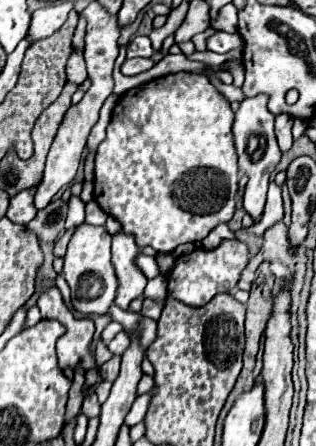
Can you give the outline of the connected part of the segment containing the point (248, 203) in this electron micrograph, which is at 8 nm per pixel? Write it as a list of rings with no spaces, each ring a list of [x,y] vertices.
[[[258,94],[254,98],[246,98],[240,102],[232,132],[234,132],[236,150],[238,150],[238,168],[248,176],[248,184],[244,190],[244,210],[254,220],[258,220],[264,210],[270,176],[282,158],[282,150],[278,148],[278,142],[274,136],[274,114],[268,110],[266,94]]]

